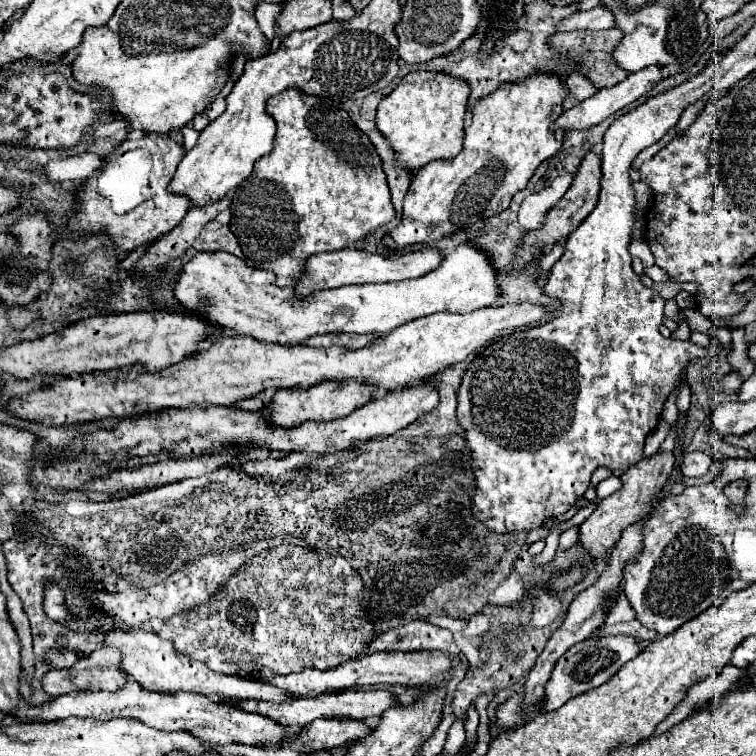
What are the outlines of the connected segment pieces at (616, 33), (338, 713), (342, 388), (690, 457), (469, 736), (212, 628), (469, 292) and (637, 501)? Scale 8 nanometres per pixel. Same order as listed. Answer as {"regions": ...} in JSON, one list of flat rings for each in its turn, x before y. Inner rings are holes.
{"regions":[[[608,28,608,30,600,30,600,32,592,32,592,30,574,30,574,32,558,32,554,34,554,38,548,40,548,44,560,54,560,58,570,60,574,66,572,70,584,74,592,86,600,88,608,88,608,86,616,86,618,82,622,82,628,72,618,68,612,60,612,50,614,46,620,42,622,32,616,28]],[[342,690,342,692,330,692,316,698,296,698,292,702,264,702,264,700,248,700,248,702,228,702,230,706,236,706,240,710,250,710,250,714,264,714,266,718,272,718,274,722,280,722,280,726,296,726,304,728,306,724,314,722,316,718,352,718,352,720,366,720,372,716,380,716,390,706,400,704,390,692,378,690,378,692,362,692,362,690]],[[320,382,308,390,278,390,272,400,260,410,264,422,280,428,294,428,304,422,330,422,330,418,344,418,352,410,364,406,370,398,376,396,376,388,370,384,358,382]],[[686,452,684,460,680,464,680,472,684,476,704,476,712,466,712,456,706,456,704,452]],[[472,705,467,710,467,720,464,728,466,732,466,742,472,744,476,741,476,730,479,725,479,714,475,707]],[[282,544,254,556,236,572,236,576,228,580,218,594,210,596,210,600,204,604,166,620,162,624,160,636,172,640,176,650,188,658,204,662,210,670,222,674,256,678,260,676,260,668,270,668,276,674,300,672,304,668,328,670,356,658,374,640,372,622,362,616,362,598,362,578,344,558,312,548],[326,592,330,592,332,600,324,600]],[[470,242,446,252,440,266,420,278,320,290,308,298,296,298,292,288,276,286,270,270,246,266,244,260,230,252,200,252,182,266,182,272,174,284,174,296,186,310,200,310,212,322,228,328,234,334,246,334,258,342,284,346,302,344,310,336,330,332,384,336,404,322,428,314,464,314,492,306,500,298,490,260]],[[658,452,654,458,640,460,636,466,628,468,622,474,622,490,604,498,592,512,592,516,584,524,580,524,580,544,592,556,592,560,604,560,608,556,608,550,620,540,624,528,628,528,628,524,632,526,632,522,638,522,640,518,644,518,644,514,648,514,648,506,652,506,652,498,660,494,660,486,664,486,664,482,670,478,674,462,676,458,672,452]]]}

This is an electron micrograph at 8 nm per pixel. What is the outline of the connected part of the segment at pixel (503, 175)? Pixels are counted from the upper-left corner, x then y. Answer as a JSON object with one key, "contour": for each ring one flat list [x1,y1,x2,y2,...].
{"contour":[[536,74,530,80,518,84,504,84,490,96,482,98,472,110,472,124,464,130,466,136,462,152,452,160,428,162,424,170,412,176,412,184,408,188,408,194,404,196,402,220,394,230,386,232,386,236,392,240,392,246,388,246,384,240,380,242,382,254,404,250,414,244,428,244,434,240,442,240,446,236,452,236,454,232,468,230,472,224,476,224,476,218,490,218,506,210,514,194,524,190,534,170,546,158,554,156,560,150,562,142,556,134,550,132,550,124,564,112,562,100,566,96,568,88,562,86,562,80,558,76]]}

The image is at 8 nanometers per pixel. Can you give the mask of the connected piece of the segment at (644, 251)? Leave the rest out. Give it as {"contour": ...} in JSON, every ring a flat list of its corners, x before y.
{"contour":[[632,240,630,242,630,254,638,256,644,266,654,264,654,256,652,256,652,252,650,252,650,248,648,248,648,244,644,240]]}

